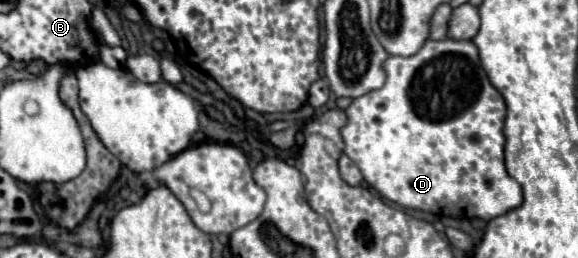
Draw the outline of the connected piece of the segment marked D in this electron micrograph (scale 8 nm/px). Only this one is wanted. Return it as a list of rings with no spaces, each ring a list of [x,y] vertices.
[[[427,40],[423,48],[409,56],[389,56],[387,62],[383,62],[383,70],[387,74],[387,80],[383,88],[371,90],[371,94],[363,94],[363,98],[355,98],[349,108],[345,110],[347,114],[347,124],[341,128],[341,136],[345,142],[345,154],[359,166],[363,178],[367,180],[369,186],[373,186],[383,198],[397,202],[405,208],[415,208],[423,212],[433,212],[437,216],[453,216],[453,218],[481,218],[481,220],[493,220],[523,202],[523,192],[521,186],[515,178],[511,178],[505,170],[505,160],[503,160],[503,146],[505,146],[505,134],[503,134],[503,124],[507,116],[507,106],[503,100],[503,94],[489,82],[481,60],[477,46],[471,40]]]

